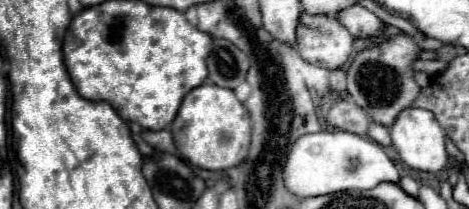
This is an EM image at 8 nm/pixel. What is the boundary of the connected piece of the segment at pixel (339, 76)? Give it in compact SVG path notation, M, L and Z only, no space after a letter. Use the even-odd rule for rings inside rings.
M343 69L331 71L331 89L337 93L345 93L345 89L347 89L345 85L347 85L347 73Z

